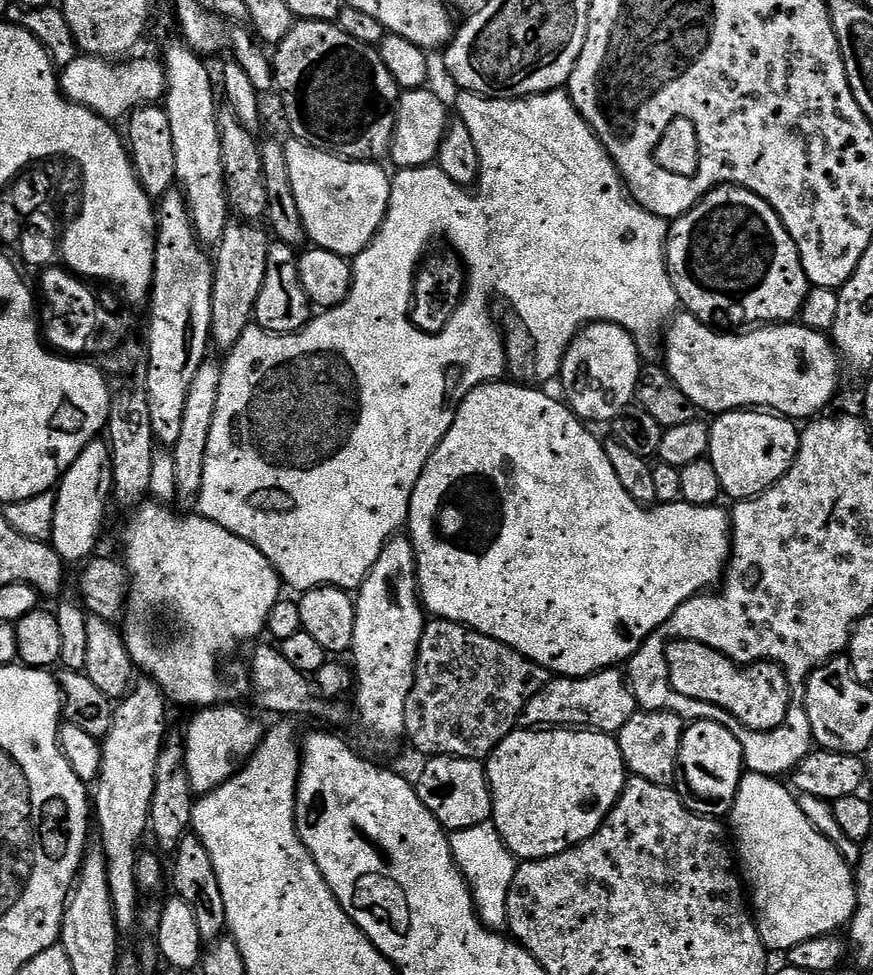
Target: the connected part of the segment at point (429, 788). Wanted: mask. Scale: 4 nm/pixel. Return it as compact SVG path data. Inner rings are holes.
M435 755L423 762L424 769L421 770L420 777L415 777L414 787L426 810L434 814L444 829L454 833L491 821L492 787L488 785L488 773L481 761Z

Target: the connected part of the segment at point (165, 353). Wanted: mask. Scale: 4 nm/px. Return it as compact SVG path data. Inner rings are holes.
M173 190L159 197L156 213L156 253L154 254L154 274L148 308L148 336L146 332L146 355L148 358L148 397L150 398L150 422L154 426L154 434L161 445L171 446L178 442L178 433L182 431L182 410L186 410L186 394L190 394L190 382L194 382L194 374L198 374L198 366L209 355L212 339L212 270L213 261L196 239L196 231L192 229L192 219L188 213L188 203L184 200L183 191Z

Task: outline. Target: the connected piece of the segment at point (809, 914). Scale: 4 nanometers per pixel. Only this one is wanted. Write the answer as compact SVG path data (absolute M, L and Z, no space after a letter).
M756 772L741 776L740 789L730 813L730 836L738 857L738 868L750 893L750 908L756 928L765 949L772 954L783 953L810 938L827 936L843 929L856 909L853 869L840 851L808 821L806 814L802 814L799 799L780 784L783 783L779 779L760 776Z

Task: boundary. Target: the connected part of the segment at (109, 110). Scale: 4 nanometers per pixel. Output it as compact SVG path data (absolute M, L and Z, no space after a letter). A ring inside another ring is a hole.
M80 54L69 65L58 72L60 91L72 104L81 104L91 112L109 122L123 121L133 108L146 104L160 104L163 101L166 85L164 83L164 65L156 60L132 60L113 62L100 56Z

